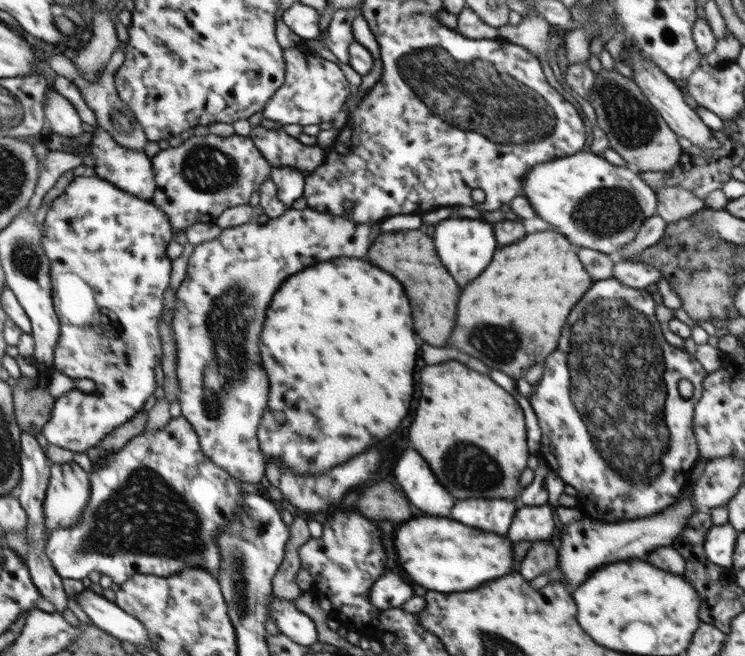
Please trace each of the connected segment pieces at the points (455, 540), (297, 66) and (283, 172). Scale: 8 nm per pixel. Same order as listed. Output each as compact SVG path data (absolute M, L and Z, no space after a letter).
M436 516L414 517L394 530L396 564L404 576L426 590L444 594L472 590L486 580L510 574L514 568L513 545L506 536L478 532L456 520Z
M301 47L283 50L283 58L285 81L263 110L265 122L300 126L331 122L353 89L339 64L328 55L314 56Z
M288 166L273 167L270 172L270 179L277 186L277 197L286 208L303 196L305 178L300 170Z

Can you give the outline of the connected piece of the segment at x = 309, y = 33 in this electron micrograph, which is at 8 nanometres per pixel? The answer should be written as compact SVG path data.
M295 5L284 12L283 20L296 36L310 42L320 36L321 15L315 8Z

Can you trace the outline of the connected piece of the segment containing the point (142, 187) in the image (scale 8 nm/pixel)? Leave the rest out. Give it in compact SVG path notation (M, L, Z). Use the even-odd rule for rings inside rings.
M98 124L94 125L92 131L92 138L90 141L89 152L95 158L95 165L93 169L95 176L107 180L110 184L115 184L116 187L140 198L151 199L154 196L154 188L156 188L156 181L154 180L154 170L151 158L140 150L132 148L124 148L120 146L108 132Z

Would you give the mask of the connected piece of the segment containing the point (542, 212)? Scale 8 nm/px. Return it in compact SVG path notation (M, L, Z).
M582 150L566 158L536 165L524 177L524 184L522 184L524 196L528 196L528 200L532 202L534 210L538 212L538 216L542 220L552 224L562 234L566 234L570 238L570 242L576 246L591 248L615 256L624 244L628 244L636 236L642 223L657 214L655 190L646 184L640 174L627 166L610 164L600 155Z

